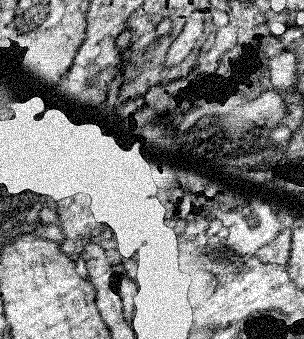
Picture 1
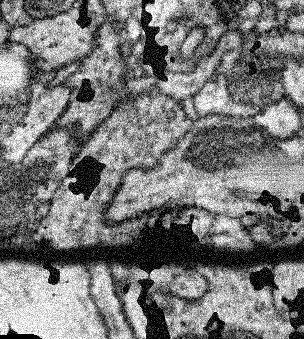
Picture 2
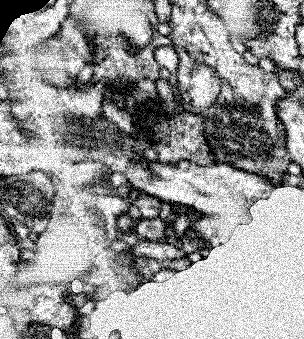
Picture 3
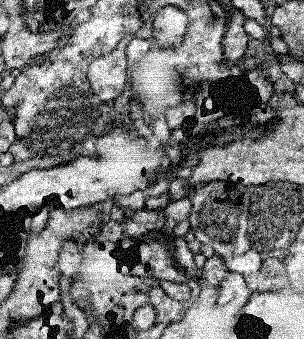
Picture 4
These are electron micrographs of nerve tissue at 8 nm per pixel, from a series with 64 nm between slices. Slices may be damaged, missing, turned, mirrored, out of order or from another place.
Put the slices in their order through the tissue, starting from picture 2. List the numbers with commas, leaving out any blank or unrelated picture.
2, 1, 3, 4

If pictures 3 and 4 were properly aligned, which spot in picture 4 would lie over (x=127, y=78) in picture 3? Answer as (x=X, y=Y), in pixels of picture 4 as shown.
(x=178, y=69)

